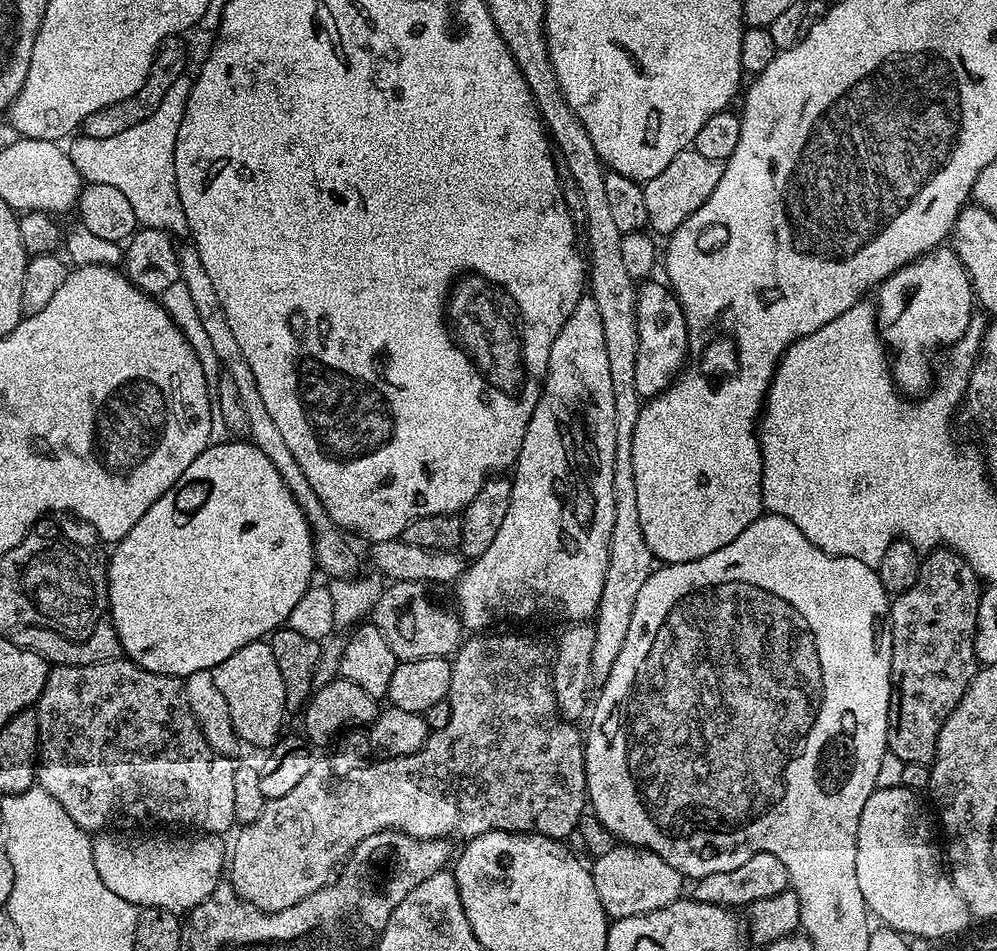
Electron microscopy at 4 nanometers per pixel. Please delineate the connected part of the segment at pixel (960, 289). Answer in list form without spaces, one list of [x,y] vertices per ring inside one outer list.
[[[941,246],[932,249],[931,252],[927,252],[926,255],[921,256],[919,260],[908,264],[904,268],[900,268],[890,278],[886,278],[882,281],[875,296],[876,323],[878,325],[881,340],[884,341],[885,345],[890,349],[891,355],[894,357],[890,364],[890,371],[897,389],[904,394],[909,394],[908,392],[920,392],[916,394],[927,393],[934,380],[934,364],[932,368],[931,362],[928,361],[932,356],[932,351],[934,351],[935,348],[945,347],[944,349],[947,349],[949,346],[955,344],[957,340],[961,340],[961,338],[964,337],[964,332],[968,329],[968,323],[974,319],[974,312],[972,312],[972,304],[974,308],[974,293],[972,290],[972,282],[968,278],[968,271],[964,269],[962,262],[956,257],[956,253],[951,247]]]

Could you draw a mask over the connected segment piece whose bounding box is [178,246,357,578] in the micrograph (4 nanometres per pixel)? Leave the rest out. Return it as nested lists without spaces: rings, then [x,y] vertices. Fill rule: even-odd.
[[[195,246],[181,247],[178,255],[180,258],[180,279],[184,281],[186,290],[190,290],[190,298],[194,301],[194,306],[198,309],[198,316],[202,318],[203,329],[206,330],[206,338],[210,338],[211,355],[216,355],[224,363],[223,371],[238,386],[238,395],[242,397],[242,407],[246,410],[250,430],[248,436],[251,443],[255,444],[270,462],[274,462],[274,470],[282,474],[282,482],[290,490],[290,494],[298,502],[302,514],[312,527],[312,545],[316,551],[316,562],[319,571],[329,572],[327,575],[332,578],[352,578],[356,572],[356,552],[347,544],[345,533],[333,524],[326,506],[322,506],[322,498],[314,494],[314,486],[310,486],[310,478],[302,474],[302,466],[298,466],[298,461],[294,459],[294,454],[290,454],[290,446],[282,438],[274,418],[270,418],[270,410],[266,410],[265,403],[262,402],[262,394],[258,394],[258,382],[254,378],[254,370],[250,370],[250,362],[242,358],[242,349],[238,346],[238,341],[234,338],[234,333],[230,330],[230,322],[226,322],[226,314],[222,310],[222,302],[218,302],[218,294],[214,294],[214,286],[210,278],[206,275],[206,270],[198,258],[198,250]]]

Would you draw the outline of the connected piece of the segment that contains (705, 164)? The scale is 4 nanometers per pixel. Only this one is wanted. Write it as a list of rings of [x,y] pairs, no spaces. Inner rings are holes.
[[[694,150],[678,153],[674,162],[670,162],[670,166],[666,166],[658,178],[650,178],[643,185],[648,228],[652,232],[664,232],[663,234],[678,230],[678,226],[690,214],[694,214],[694,210],[698,210],[698,206],[702,206],[710,194],[714,194],[714,186],[718,186],[724,173],[724,165],[725,161],[705,158]]]

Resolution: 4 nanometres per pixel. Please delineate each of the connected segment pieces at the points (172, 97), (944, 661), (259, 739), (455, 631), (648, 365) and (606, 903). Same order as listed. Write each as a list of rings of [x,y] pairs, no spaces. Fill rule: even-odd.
[[[187,75],[180,76],[170,86],[170,90],[166,90],[162,102],[158,102],[158,110],[154,110],[154,114],[150,114],[150,118],[146,118],[146,122],[138,122],[138,126],[130,126],[130,130],[122,130],[122,134],[113,134],[111,138],[90,138],[80,134],[69,139],[66,144],[70,161],[73,162],[74,168],[81,178],[92,184],[115,186],[130,202],[130,210],[134,210],[137,225],[162,229],[176,238],[189,235],[186,210],[182,210],[182,198],[178,198],[175,150],[178,142],[178,130],[182,126],[182,118],[186,114],[186,102],[191,96],[192,80]]]
[[[943,546],[929,551],[920,561],[918,582],[890,604],[890,651],[892,653],[892,693],[888,703],[888,751],[906,764],[931,765],[936,758],[938,734],[966,694],[968,682],[978,668],[972,652],[976,615],[980,605],[981,581],[976,571],[957,552]]]
[[[264,640],[250,642],[242,646],[242,650],[234,650],[226,662],[218,662],[218,666],[210,671],[214,686],[222,690],[222,698],[226,698],[226,706],[230,706],[230,718],[241,741],[263,750],[271,749],[281,739],[280,727],[286,717],[286,690],[282,686],[282,670],[278,670],[278,662],[274,662],[271,643]]]
[[[398,580],[383,589],[370,613],[370,622],[394,650],[397,661],[417,660],[431,656],[451,657],[462,643],[462,625],[455,611],[439,608],[427,596],[425,585]]]
[[[654,279],[641,283],[636,294],[638,354],[634,362],[634,386],[641,398],[665,392],[668,385],[677,379],[688,354],[688,323],[676,300],[676,293],[667,283],[659,284]]]
[[[615,846],[608,854],[595,857],[591,861],[590,871],[594,878],[594,890],[598,890],[604,912],[612,920],[643,916],[645,912],[670,906],[681,899],[683,892],[680,891],[684,884],[686,888],[685,877],[649,848]]]

